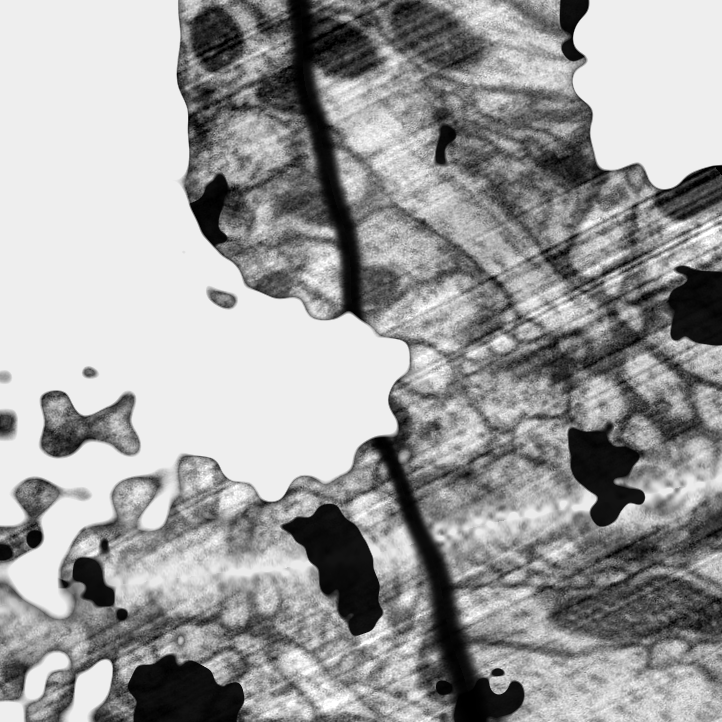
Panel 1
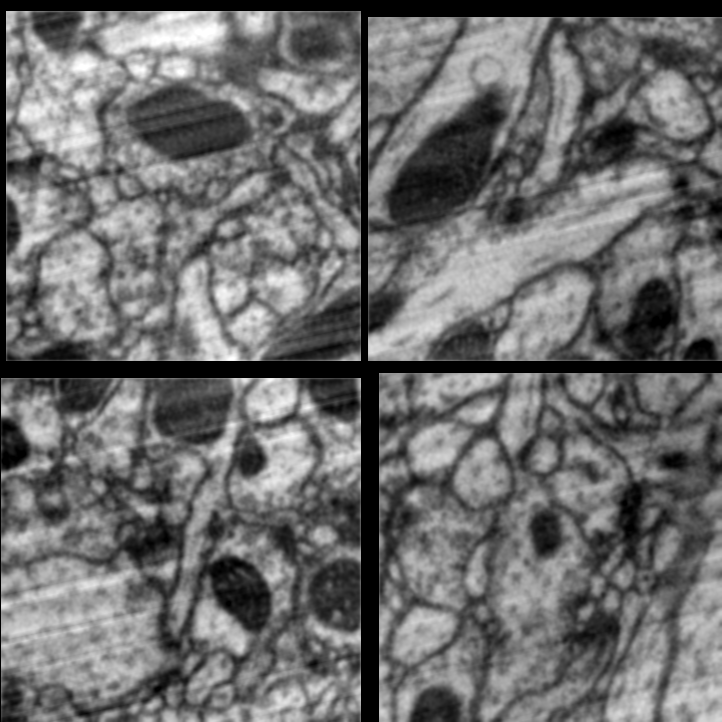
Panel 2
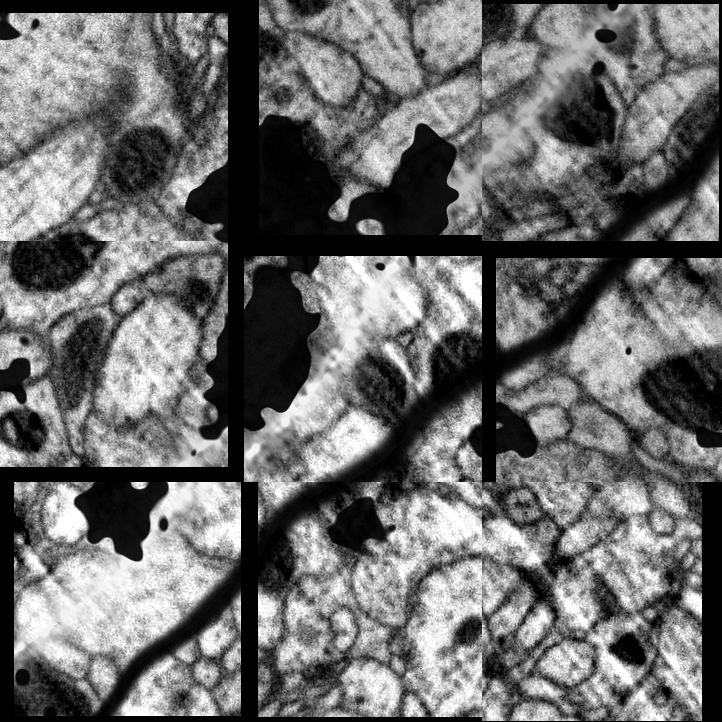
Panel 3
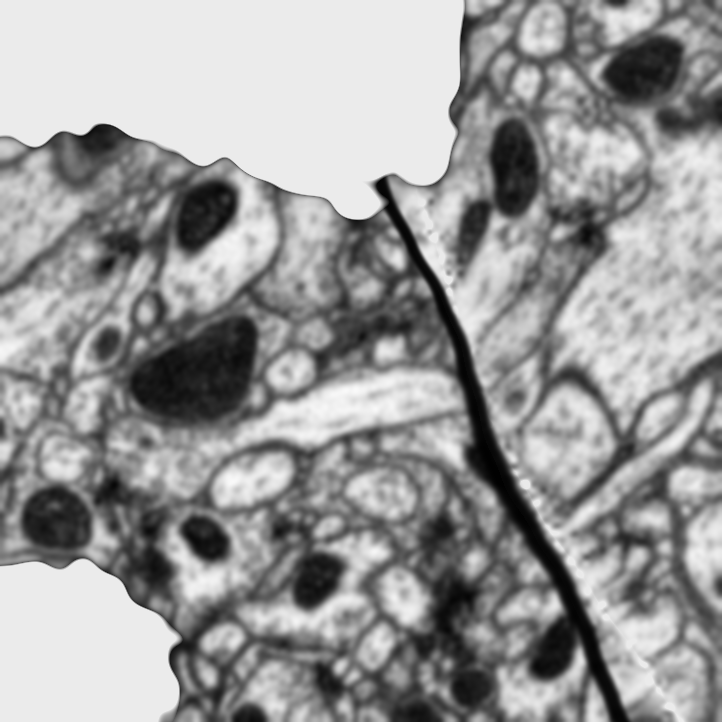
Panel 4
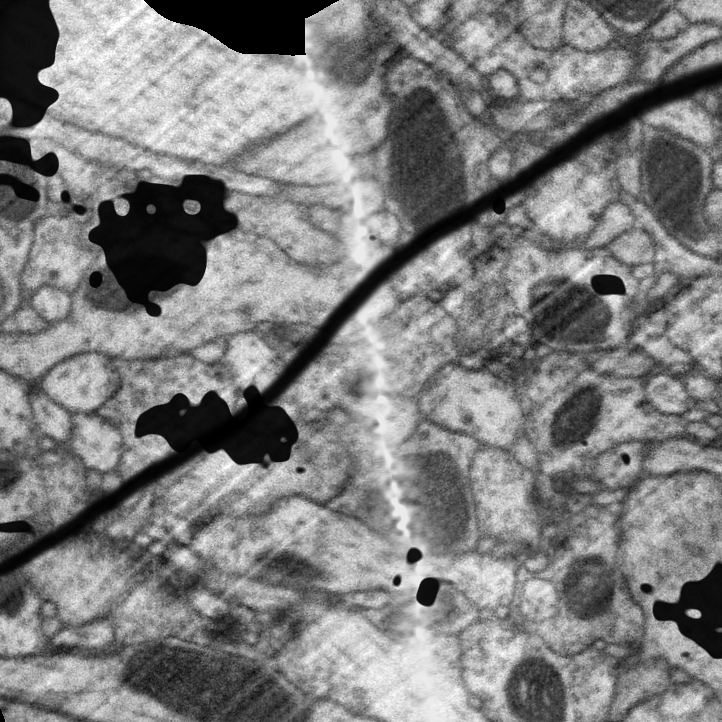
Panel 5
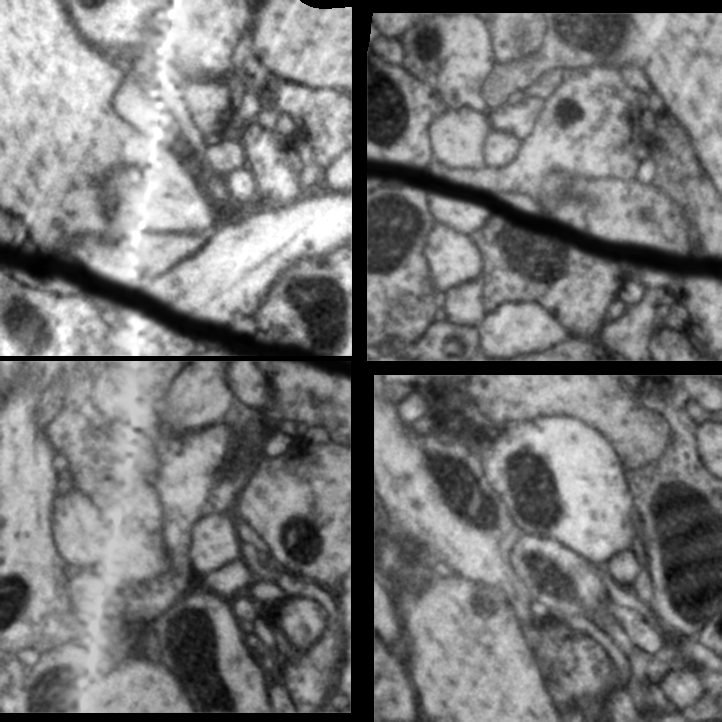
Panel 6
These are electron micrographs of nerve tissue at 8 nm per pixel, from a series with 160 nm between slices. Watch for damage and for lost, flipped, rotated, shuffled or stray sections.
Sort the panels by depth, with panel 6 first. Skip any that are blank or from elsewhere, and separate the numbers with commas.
6, 4, 5, 2, 1, 3

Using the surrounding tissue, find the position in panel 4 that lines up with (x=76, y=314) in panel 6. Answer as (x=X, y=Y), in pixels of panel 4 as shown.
(x=434, y=428)

